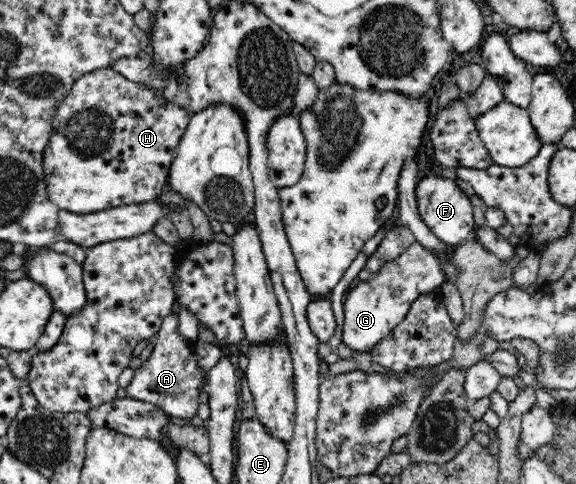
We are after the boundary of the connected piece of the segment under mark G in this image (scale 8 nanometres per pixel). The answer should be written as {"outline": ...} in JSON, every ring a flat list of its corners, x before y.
{"outline":[[415,241,396,260,385,264,373,279,359,282,347,292,341,342,353,351,370,352,403,321,417,297,438,291,445,282,441,256]]}

